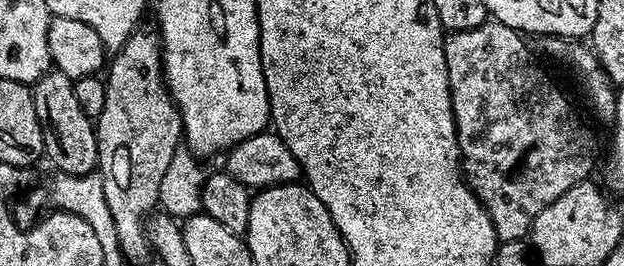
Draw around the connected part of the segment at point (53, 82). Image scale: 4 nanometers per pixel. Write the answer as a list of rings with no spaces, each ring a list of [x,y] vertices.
[[[52,68],[37,82],[31,83],[31,88],[34,112],[38,112],[38,120],[42,126],[46,158],[57,166],[60,174],[91,175],[98,166],[96,127],[93,119],[82,112],[82,107],[74,97],[74,80],[62,71]]]

